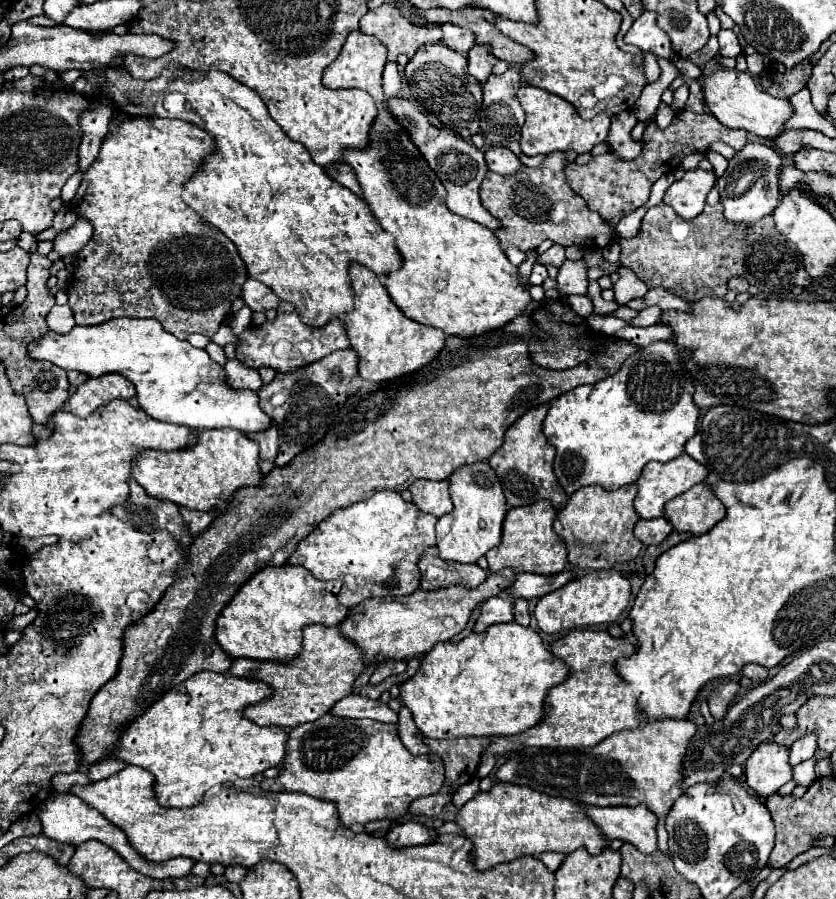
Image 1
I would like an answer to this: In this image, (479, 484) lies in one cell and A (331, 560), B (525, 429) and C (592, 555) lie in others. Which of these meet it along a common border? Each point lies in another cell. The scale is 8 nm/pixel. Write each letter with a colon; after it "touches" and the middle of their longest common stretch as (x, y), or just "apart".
A: touches (435, 532)
B: touches (499, 482)
C: apart

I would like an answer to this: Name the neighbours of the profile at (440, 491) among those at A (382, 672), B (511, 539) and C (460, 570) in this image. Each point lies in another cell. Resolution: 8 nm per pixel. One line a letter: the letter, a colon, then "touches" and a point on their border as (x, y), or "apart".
A: apart
B: apart
C: apart

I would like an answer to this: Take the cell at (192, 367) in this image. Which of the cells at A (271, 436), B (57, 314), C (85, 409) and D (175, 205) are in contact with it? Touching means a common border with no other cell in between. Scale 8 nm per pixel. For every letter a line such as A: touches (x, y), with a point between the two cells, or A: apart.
A: touches (260, 431)
B: touches (62, 333)
C: touches (120, 375)
D: touches (137, 318)

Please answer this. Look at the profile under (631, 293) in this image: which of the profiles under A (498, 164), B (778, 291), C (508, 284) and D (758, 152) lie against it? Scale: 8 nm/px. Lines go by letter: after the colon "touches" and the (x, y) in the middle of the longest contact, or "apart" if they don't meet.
A: apart
B: touches (636, 275)
C: apart
D: apart

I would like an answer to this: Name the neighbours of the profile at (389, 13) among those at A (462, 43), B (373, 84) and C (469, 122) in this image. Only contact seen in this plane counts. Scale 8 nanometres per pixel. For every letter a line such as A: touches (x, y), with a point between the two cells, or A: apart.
A: touches (441, 33)
B: touches (378, 41)
C: touches (423, 45)

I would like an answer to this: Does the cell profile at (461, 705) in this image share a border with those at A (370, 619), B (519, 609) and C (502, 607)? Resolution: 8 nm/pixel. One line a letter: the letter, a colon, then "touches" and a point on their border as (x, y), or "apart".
A: touches (437, 643)
B: touches (520, 624)
C: touches (491, 625)

